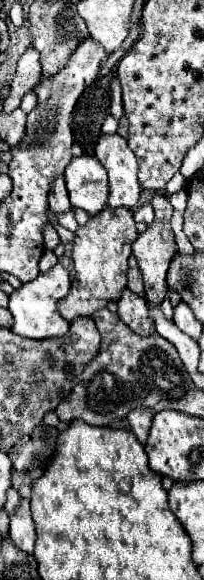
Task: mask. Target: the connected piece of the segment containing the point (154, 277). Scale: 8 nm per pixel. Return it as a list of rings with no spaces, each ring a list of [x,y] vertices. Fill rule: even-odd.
[[[155,194],[153,200],[151,200],[151,206],[155,210],[155,222],[149,224],[139,234],[139,238],[133,242],[133,254],[135,254],[135,258],[139,262],[139,268],[141,268],[141,274],[143,274],[145,300],[147,300],[147,304],[157,306],[157,304],[161,304],[165,300],[165,296],[169,292],[169,288],[167,288],[167,270],[169,270],[171,258],[177,252],[177,244],[175,244],[175,238],[173,238],[173,232],[171,232],[171,224],[169,224],[171,216],[173,216],[173,206],[171,206],[169,198]]]

